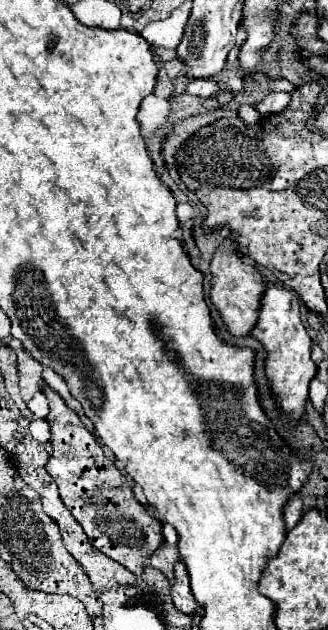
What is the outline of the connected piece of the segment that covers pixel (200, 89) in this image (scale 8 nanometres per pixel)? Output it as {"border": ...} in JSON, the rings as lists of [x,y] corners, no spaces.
{"border":[[[195,80],[189,83],[185,89],[185,93],[199,97],[214,96],[219,91],[229,91],[230,87],[225,83],[216,83],[213,80]]]}

